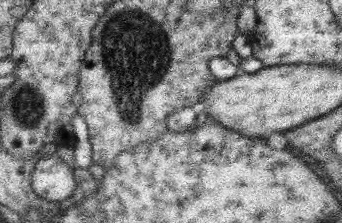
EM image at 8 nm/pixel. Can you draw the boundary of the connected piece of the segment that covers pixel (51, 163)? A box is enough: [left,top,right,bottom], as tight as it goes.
[32,151,75,202]

